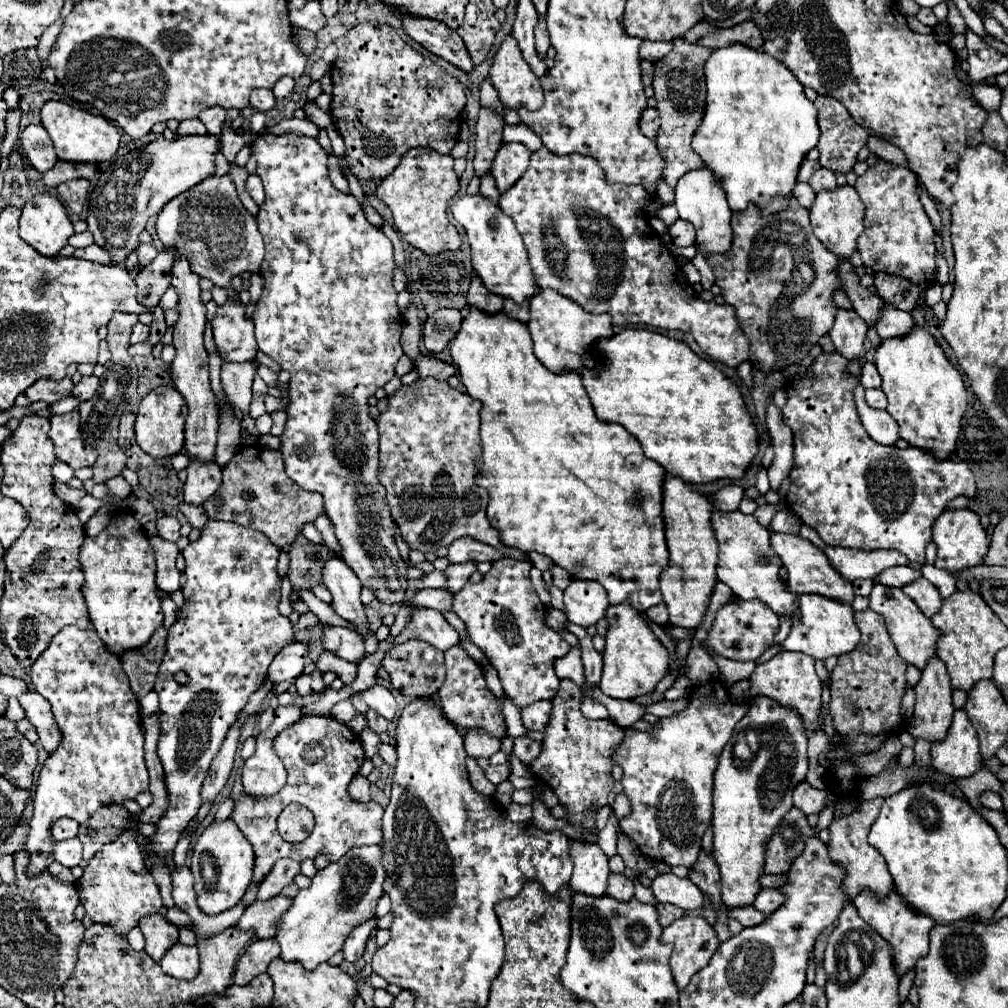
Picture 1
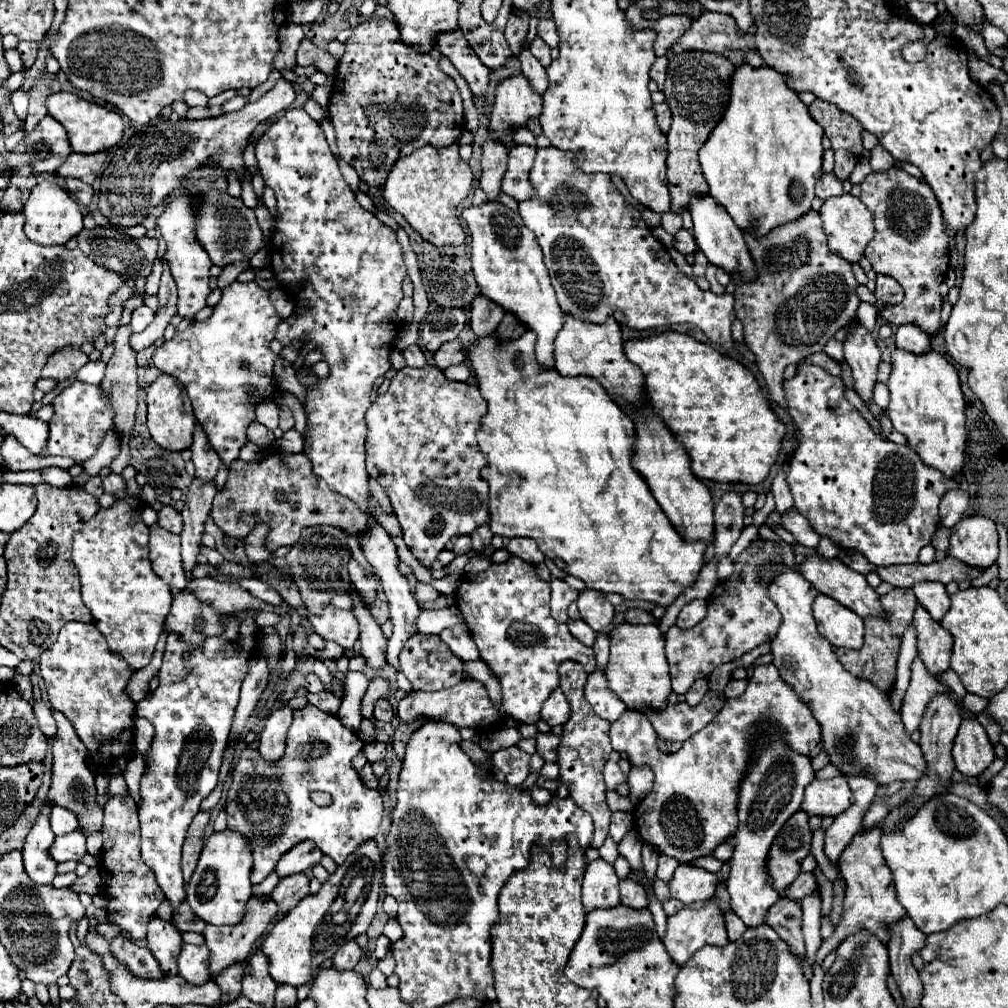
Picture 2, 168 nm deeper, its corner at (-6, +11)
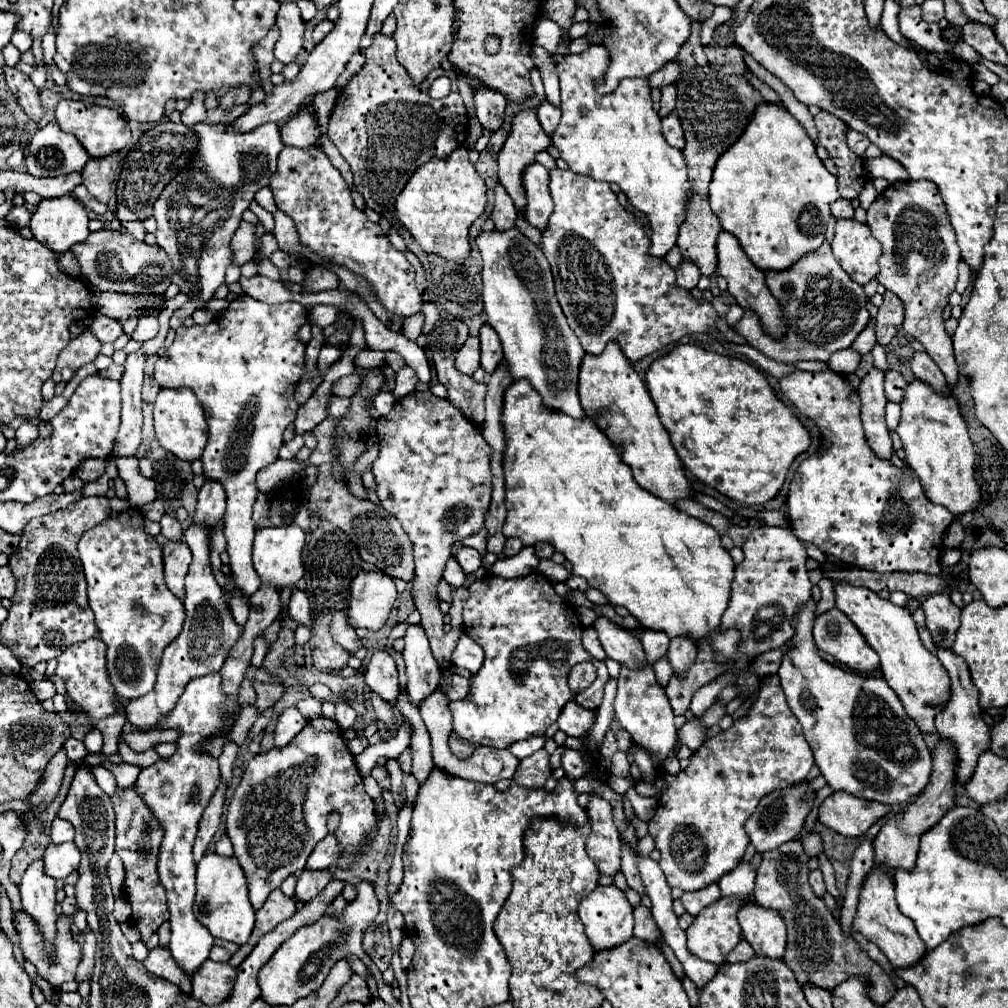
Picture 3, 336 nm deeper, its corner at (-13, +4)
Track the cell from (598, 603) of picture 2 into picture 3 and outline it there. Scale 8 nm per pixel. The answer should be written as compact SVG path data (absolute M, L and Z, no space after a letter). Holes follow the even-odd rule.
M600 616L594 622L594 628L598 632L600 644L608 658L616 660L622 666L628 666L632 670L640 670L646 664L646 654L642 650L642 644L632 632L624 632L624 628L616 628L608 618Z

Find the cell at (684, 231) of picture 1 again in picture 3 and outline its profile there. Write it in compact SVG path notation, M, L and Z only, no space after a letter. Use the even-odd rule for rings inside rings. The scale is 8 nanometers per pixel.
M680 264L680 268L676 270L676 286L682 290L692 290L696 288L700 280L700 272L696 272L696 268L692 268L692 264Z

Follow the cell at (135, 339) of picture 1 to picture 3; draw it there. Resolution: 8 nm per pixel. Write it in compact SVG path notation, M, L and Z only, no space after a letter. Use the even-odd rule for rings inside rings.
M140 316L138 318L138 326L132 334L132 340L138 342L146 342L150 338L154 338L158 334L158 318L156 316Z

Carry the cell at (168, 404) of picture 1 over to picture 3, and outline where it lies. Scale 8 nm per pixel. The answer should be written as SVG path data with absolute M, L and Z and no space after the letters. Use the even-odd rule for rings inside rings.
M188 388L158 392L154 404L154 428L162 448L172 452L176 458L194 462L202 456L208 440L208 422L202 404L196 400L196 394L192 394Z

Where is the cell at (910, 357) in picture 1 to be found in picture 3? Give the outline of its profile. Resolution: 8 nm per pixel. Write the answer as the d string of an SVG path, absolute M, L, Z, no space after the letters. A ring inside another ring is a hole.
M920 380L910 382L902 402L902 422L896 432L904 444L906 462L918 476L926 498L948 508L954 516L974 512L980 502L980 488L974 478L974 448L956 398L932 392Z

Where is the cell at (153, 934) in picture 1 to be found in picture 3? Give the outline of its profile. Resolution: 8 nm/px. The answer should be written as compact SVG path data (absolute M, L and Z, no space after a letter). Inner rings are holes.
M158 946L158 948L150 950L148 958L144 960L144 968L150 974L176 984L180 988L180 992L192 994L192 984L190 984L188 976L184 976L184 972L180 972L180 968L176 968L176 962L172 960L172 956L168 956L168 948Z

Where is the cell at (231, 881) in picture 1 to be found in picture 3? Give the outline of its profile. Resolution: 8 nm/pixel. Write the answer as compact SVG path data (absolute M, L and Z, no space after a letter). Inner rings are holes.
M206 854L198 862L196 872L196 900L194 900L194 916L202 926L210 930L214 938L222 938L228 942L234 942L238 946L246 944L250 938L250 932L254 928L254 908L248 904L248 892L246 892L244 872L240 872L240 864L236 864L236 858L224 858L218 854Z

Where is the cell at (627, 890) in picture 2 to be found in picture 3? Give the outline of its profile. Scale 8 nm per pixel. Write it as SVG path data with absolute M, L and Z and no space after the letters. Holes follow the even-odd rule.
M636 906L634 908L634 936L636 938L642 938L648 946L658 946L660 944L660 928L656 926L656 922L652 920L652 914L648 908L644 906Z

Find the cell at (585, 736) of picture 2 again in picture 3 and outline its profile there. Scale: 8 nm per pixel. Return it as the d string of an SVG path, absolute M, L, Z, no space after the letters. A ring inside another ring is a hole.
M590 796L586 808L592 832L586 840L588 858L596 864L600 874L616 876L620 872L620 834L612 822L612 806L600 796Z

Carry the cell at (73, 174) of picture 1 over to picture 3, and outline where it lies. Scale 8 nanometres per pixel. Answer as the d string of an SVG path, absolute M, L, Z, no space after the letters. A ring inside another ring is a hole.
M116 156L92 158L92 160L88 160L88 164L82 170L84 186L102 204L108 204L108 200L110 200L110 190L112 190L116 170L118 170Z

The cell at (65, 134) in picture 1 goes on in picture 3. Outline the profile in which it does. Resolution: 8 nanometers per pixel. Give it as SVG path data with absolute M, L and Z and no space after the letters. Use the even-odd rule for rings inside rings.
M60 100L56 106L56 122L64 132L74 134L92 158L102 158L102 156L122 150L130 142L130 136L132 136L128 122L114 108L96 106L96 104L88 104L82 100L78 102Z

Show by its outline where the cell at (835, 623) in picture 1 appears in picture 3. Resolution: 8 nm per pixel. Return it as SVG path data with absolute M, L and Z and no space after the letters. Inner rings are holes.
M832 608L814 620L814 642L818 650L834 656L840 664L856 672L870 674L880 668L878 656L838 608Z

